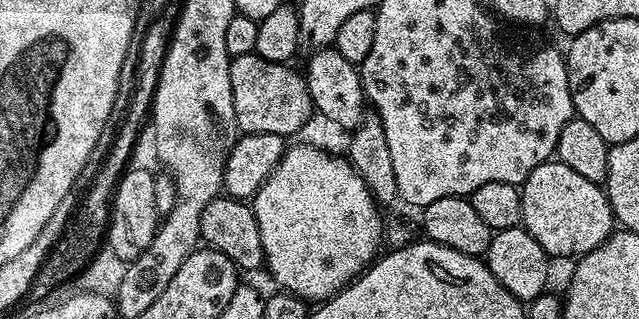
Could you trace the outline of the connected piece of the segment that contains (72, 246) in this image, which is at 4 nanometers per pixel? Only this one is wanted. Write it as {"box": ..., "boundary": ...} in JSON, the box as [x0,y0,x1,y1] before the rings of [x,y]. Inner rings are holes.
{"box":[27,134,134,301],"boundary":[[[117,134],[111,137],[108,153],[106,151],[103,153],[94,178],[88,183],[88,187],[83,189],[76,208],[72,211],[71,218],[66,222],[58,242],[54,242],[54,246],[48,251],[42,262],[42,266],[28,291],[27,299],[29,301],[44,299],[47,301],[49,298],[55,297],[57,295],[55,292],[63,284],[70,282],[72,284],[81,272],[87,270],[92,259],[100,254],[101,249],[106,244],[108,222],[112,214],[112,198],[116,194],[116,186],[120,183],[120,177],[129,167],[133,156],[134,152],[124,152],[124,148],[120,148],[120,138]],[[47,296],[52,297],[47,298]]]}

